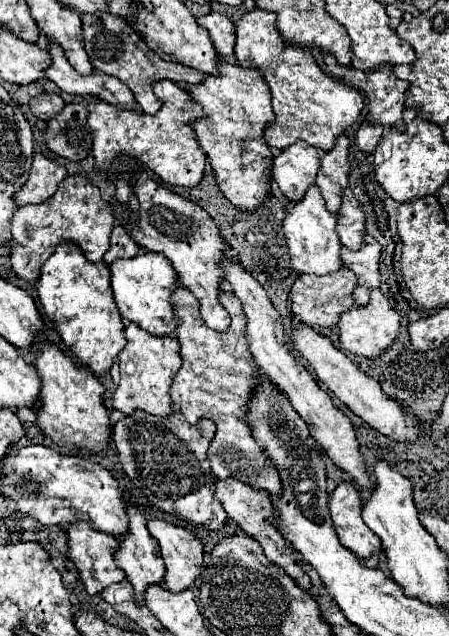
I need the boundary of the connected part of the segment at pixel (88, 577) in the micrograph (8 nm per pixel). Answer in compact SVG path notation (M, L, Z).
M78 520L68 524L66 534L68 534L68 558L78 568L78 574L80 574L88 594L100 594L100 590L104 586L124 580L122 570L114 564L114 550L118 548L118 540L114 536L92 528L90 522L78 522Z

